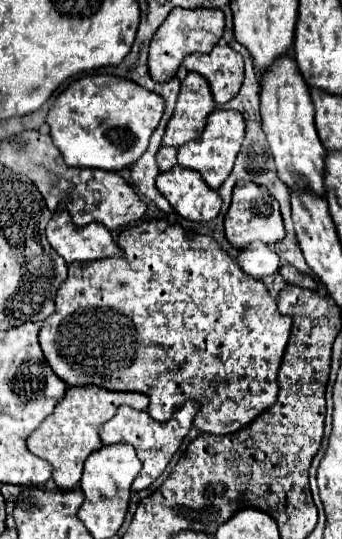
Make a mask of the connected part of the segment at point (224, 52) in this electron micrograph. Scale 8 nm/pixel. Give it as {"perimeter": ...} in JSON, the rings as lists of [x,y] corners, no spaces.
{"perimeter":[[[217,45],[207,55],[187,55],[183,65],[187,71],[195,71],[207,79],[219,107],[229,103],[243,85],[243,57],[229,45]]]}

